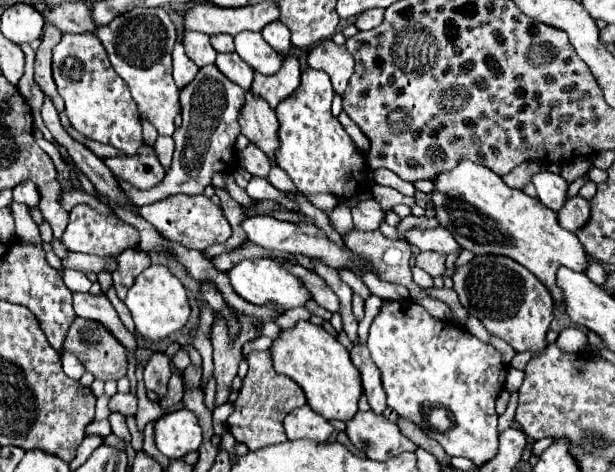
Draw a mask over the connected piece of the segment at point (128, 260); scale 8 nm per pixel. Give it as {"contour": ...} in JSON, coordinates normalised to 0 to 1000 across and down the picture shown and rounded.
{"contour":[[[226,525],[197,534],[197,542],[190,542],[187,551],[190,551],[190,572],[184,572],[184,602],[187,602],[190,627],[200,636],[207,614],[220,597],[220,585],[229,572],[236,572],[246,559],[246,551],[242,551],[242,538]]]}

